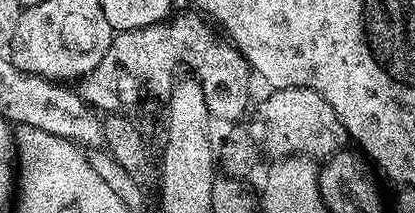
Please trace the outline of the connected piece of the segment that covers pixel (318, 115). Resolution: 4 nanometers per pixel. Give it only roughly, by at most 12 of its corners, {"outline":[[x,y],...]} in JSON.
{"outline":[[271,90],[254,139],[275,160],[329,157],[347,146],[320,93]]}

